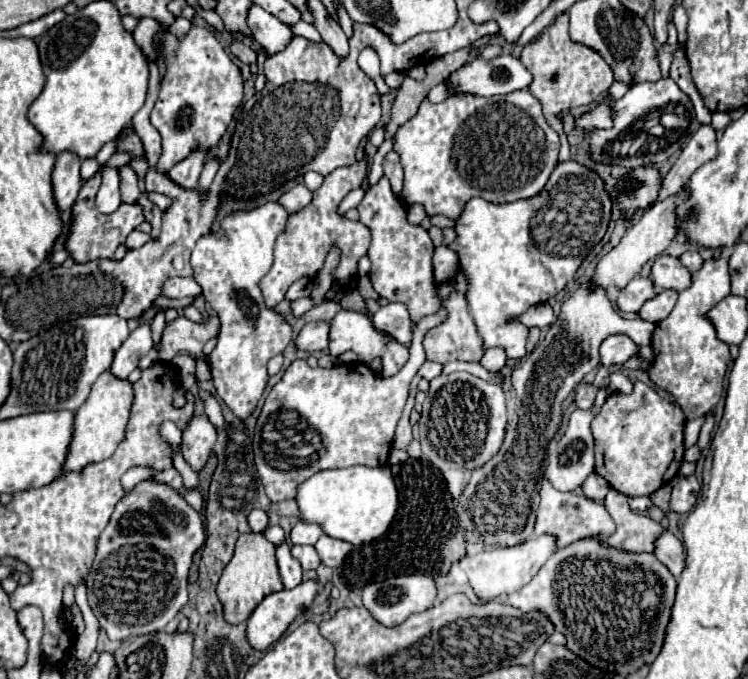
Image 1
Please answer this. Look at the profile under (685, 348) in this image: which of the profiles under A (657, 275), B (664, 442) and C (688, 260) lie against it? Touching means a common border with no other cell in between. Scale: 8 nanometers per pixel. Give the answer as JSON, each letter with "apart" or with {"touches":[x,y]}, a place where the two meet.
{"A":{"touches":[687,286]},"B":{"touches":[680,408]},"C":{"touches":[699,268]}}

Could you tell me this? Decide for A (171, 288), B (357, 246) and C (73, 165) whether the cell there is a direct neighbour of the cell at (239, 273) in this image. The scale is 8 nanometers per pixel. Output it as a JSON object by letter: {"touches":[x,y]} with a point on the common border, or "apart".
{"A":{"touches":[198,284]},"B":{"touches":[271,265]},"C":"apart"}

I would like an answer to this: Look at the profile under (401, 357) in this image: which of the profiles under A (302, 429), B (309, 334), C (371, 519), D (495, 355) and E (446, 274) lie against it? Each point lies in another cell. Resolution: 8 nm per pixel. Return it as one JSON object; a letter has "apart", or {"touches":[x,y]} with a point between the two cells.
{"A":{"touches":[401,368]},"B":{"touches":[328,336]},"C":"apart","D":"apart","E":"apart"}

